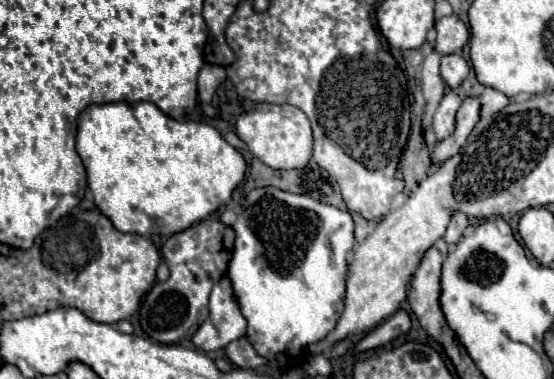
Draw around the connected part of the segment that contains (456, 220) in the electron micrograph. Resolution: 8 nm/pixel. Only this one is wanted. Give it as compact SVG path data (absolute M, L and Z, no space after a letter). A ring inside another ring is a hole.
M453 212L451 222L449 222L449 226L447 226L447 232L445 232L445 236L443 236L445 242L447 242L447 244L457 244L467 226L469 226L469 218L467 218L463 212Z

